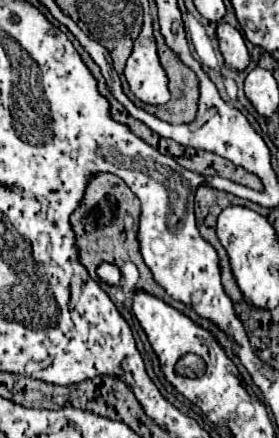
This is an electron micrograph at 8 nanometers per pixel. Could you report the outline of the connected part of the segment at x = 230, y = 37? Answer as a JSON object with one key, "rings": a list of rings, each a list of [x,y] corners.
{"rings":[[[221,22],[217,26],[217,38],[219,38],[219,50],[225,62],[235,70],[245,70],[251,62],[249,50],[245,46],[245,36],[237,28]]]}

